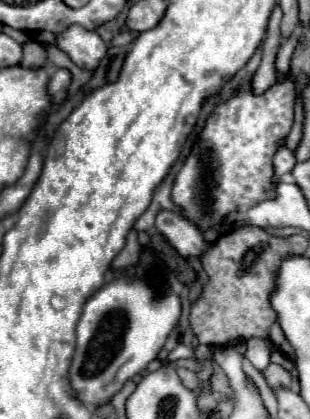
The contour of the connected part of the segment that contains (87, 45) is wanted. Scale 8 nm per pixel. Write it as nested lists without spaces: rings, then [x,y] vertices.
[[[70,25],[66,31],[56,35],[56,47],[84,69],[96,69],[100,59],[106,55],[106,43],[102,37],[80,25]]]

